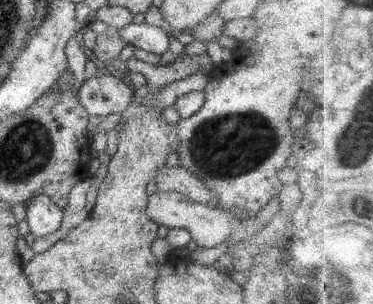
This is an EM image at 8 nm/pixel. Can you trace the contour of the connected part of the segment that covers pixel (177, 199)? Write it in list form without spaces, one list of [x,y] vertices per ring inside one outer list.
[[[156,189],[156,192],[148,196],[145,209],[154,222],[170,229],[184,229],[191,234],[191,240],[194,240],[197,246],[206,248],[214,248],[226,242],[232,231],[238,227],[236,216],[228,210],[192,202],[184,193],[172,189]]]

